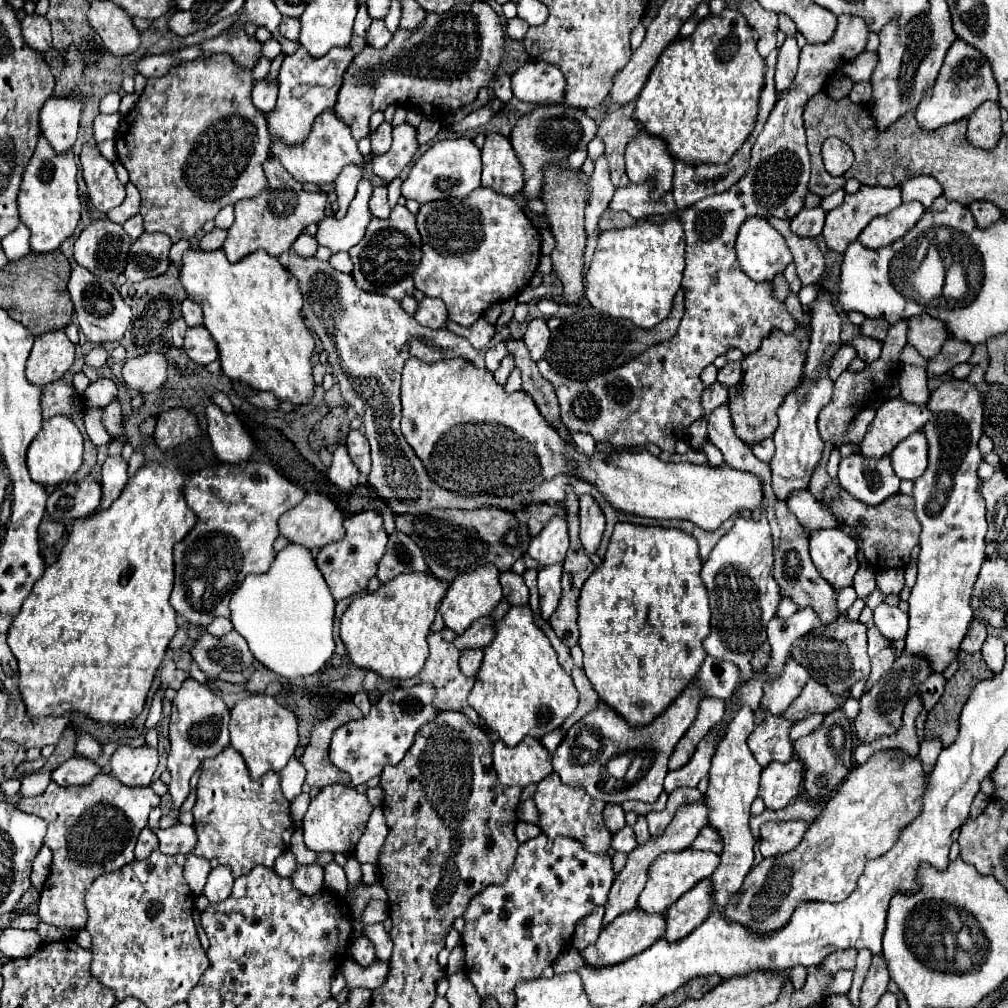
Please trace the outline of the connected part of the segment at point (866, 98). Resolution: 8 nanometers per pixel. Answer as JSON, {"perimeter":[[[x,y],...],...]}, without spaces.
{"perimeter":[[[857,82],[848,97],[855,104],[867,104],[871,99],[871,93],[870,82]]]}

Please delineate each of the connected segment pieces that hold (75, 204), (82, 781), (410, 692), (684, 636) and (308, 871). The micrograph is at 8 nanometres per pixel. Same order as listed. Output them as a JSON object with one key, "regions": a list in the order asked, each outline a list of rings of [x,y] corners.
{"regions":[[[[41,134],[35,154],[23,174],[21,192],[17,198],[21,222],[25,222],[27,228],[31,230],[31,248],[35,252],[51,252],[59,248],[61,242],[75,232],[79,222],[79,212],[81,212],[75,174],[77,174],[77,164],[73,158],[73,148],[71,152],[63,152],[63,156],[59,156],[51,148],[51,144],[43,140],[43,134]]],[[[73,756],[53,772],[53,782],[57,782],[59,786],[87,786],[97,774],[101,774],[101,768],[93,760]]],[[[433,684],[395,688],[391,692],[385,692],[381,700],[371,706],[369,716],[343,724],[343,728],[335,730],[335,736],[331,738],[329,758],[339,770],[351,776],[351,788],[357,788],[359,784],[365,784],[369,778],[379,776],[385,766],[397,766],[403,760],[407,750],[413,746],[419,728],[435,720],[435,716],[439,714],[439,710],[433,704],[433,698]]],[[[617,522],[615,530],[611,534],[609,540],[609,548],[607,554],[603,558],[603,564],[587,578],[587,582],[581,588],[581,596],[579,596],[579,646],[585,654],[583,658],[583,670],[591,682],[591,686],[595,688],[595,692],[599,694],[599,700],[605,702],[609,708],[613,708],[615,712],[619,712],[627,722],[631,722],[633,726],[643,726],[653,722],[659,714],[663,714],[669,704],[683,692],[683,688],[695,680],[703,660],[705,660],[705,650],[701,640],[705,636],[709,636],[709,620],[711,620],[711,612],[709,612],[709,596],[705,590],[705,584],[701,580],[701,558],[699,558],[699,550],[695,544],[695,538],[687,532],[681,532],[679,528],[661,528],[661,526],[639,526],[639,524],[631,524],[631,522]]],[[[309,864],[309,866],[299,866],[295,870],[295,874],[291,876],[293,886],[299,888],[303,894],[313,896],[317,892],[323,890],[325,882],[323,882],[323,866],[319,864]]]]}

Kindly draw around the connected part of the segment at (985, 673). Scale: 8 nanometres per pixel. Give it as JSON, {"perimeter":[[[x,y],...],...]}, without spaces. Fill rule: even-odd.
{"perimeter":[[[959,652],[959,670],[947,682],[945,692],[937,706],[929,712],[929,720],[925,724],[925,732],[933,738],[939,738],[943,748],[949,748],[959,734],[959,712],[967,702],[967,696],[979,680],[989,680],[993,672],[983,662],[981,654],[965,654]]]}

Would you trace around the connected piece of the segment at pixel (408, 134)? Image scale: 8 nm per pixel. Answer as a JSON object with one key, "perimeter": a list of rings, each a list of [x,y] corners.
{"perimeter":[[[401,124],[393,128],[393,146],[383,156],[373,156],[371,163],[374,173],[383,178],[385,182],[391,182],[401,174],[403,168],[409,166],[409,162],[415,158],[419,150],[417,142],[417,128],[409,124]]]}

